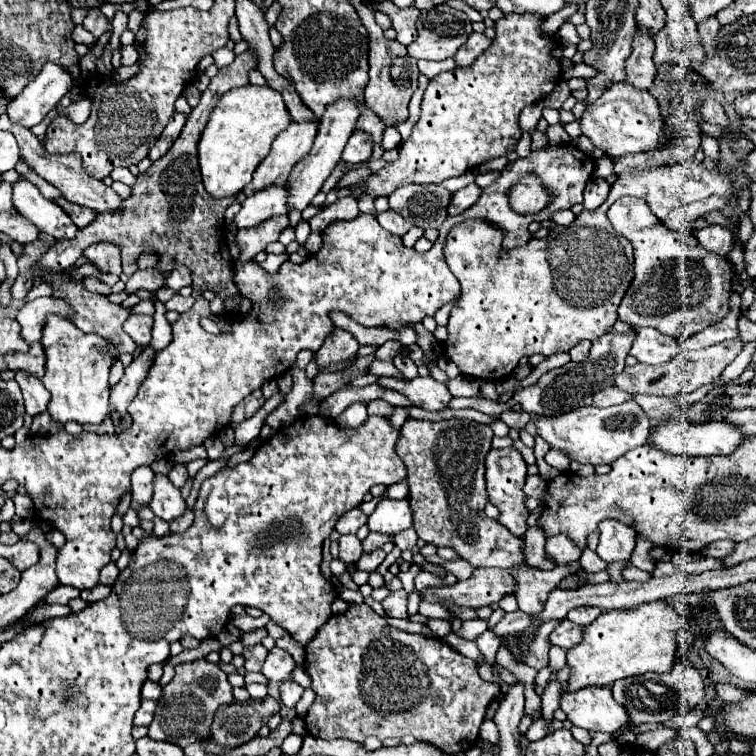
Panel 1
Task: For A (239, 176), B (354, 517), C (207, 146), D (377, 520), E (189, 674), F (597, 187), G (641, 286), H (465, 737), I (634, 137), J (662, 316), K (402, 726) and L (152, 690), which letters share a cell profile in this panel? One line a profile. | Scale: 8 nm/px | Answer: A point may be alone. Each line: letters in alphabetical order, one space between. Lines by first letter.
A C
B
D
E
F
G J
H K
I
L

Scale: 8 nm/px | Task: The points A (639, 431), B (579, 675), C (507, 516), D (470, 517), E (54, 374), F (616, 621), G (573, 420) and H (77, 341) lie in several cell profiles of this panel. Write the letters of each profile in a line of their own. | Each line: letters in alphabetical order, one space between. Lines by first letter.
A G
B F
C
D
E H

